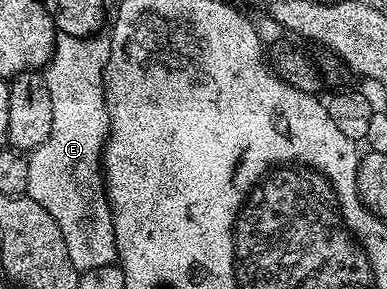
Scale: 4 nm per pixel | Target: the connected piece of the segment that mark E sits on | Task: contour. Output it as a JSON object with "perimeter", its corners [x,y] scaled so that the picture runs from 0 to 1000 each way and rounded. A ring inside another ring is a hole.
{"perimeter":[[[142,128],[140,187],[114,242],[134,332],[134,450],[114,498],[72,533],[67,671],[145,761],[176,858],[176,900],[207,941],[292,920],[305,886],[264,609],[264,509],[284,474],[282,225],[284,152],[271,128]]]}

